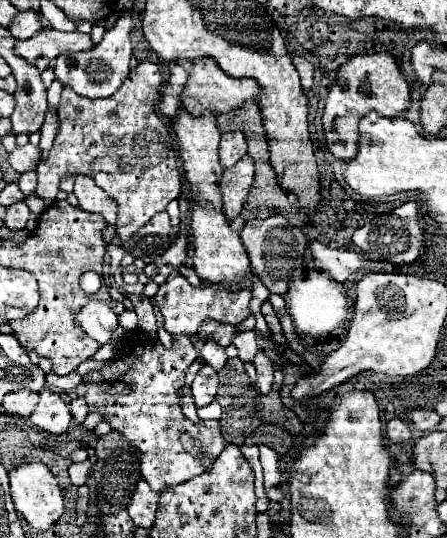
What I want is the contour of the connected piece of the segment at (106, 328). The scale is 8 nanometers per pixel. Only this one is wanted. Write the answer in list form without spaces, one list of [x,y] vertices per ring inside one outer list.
[[[90,301],[76,313],[76,323],[98,343],[110,341],[112,331],[118,327],[116,313],[104,301]]]

